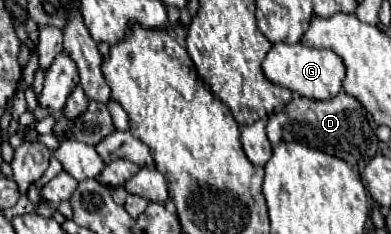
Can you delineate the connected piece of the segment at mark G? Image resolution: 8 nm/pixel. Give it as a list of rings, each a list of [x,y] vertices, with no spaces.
[[[281,41],[269,49],[269,53],[263,61],[263,73],[267,75],[269,81],[295,91],[301,97],[325,101],[325,99],[335,97],[343,89],[345,65],[343,65],[341,57],[329,49],[315,49],[305,43],[289,45],[289,43]]]

